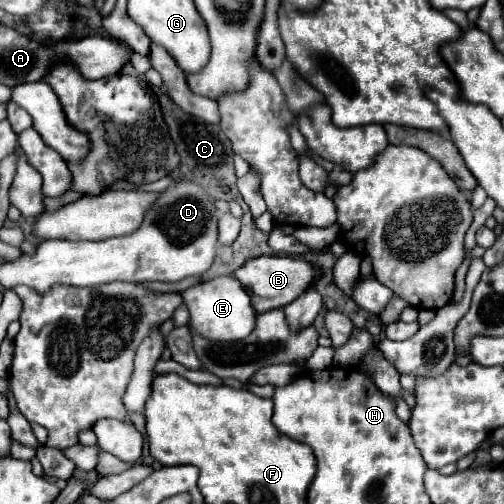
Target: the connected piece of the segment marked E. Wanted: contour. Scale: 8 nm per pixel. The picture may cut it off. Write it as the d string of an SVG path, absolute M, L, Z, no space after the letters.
M218 276L208 282L190 286L188 290L182 292L182 298L190 310L192 328L204 338L210 338L216 342L236 342L250 336L252 328L256 326L258 314L252 308L248 292L234 276Z

